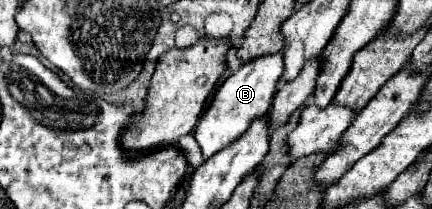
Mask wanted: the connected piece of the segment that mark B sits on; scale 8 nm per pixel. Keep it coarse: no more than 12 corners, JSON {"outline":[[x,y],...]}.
{"outline":[[283,52],[245,62],[213,96],[195,138],[203,158],[269,112]]}

